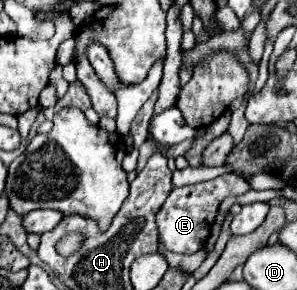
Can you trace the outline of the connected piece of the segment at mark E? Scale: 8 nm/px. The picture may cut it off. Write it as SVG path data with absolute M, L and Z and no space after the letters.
M234 173L216 177L216 179L206 181L206 183L174 187L172 193L168 195L166 203L162 205L162 209L156 215L160 241L164 243L166 249L170 249L174 253L196 253L196 251L200 251L204 247L208 235L210 235L210 227L216 219L220 201L228 195L244 195L246 191L250 191L248 183Z

